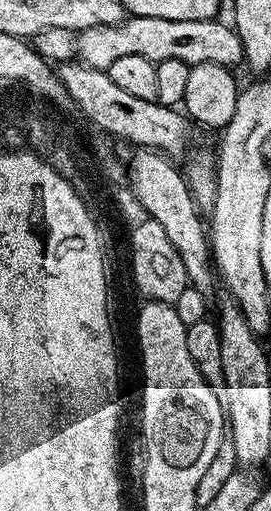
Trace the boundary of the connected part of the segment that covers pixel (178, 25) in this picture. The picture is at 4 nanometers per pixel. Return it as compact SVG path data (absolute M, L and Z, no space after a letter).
M130 16L114 26L93 26L83 30L77 35L77 40L77 57L87 66L105 71L112 64L112 60L116 60L120 56L148 56L148 60L152 60L156 64L164 60L180 60L187 62L190 66L207 62L231 68L237 67L237 62L241 63L244 58L242 41L237 29L230 24L225 26L222 20L164 20L163 18Z

